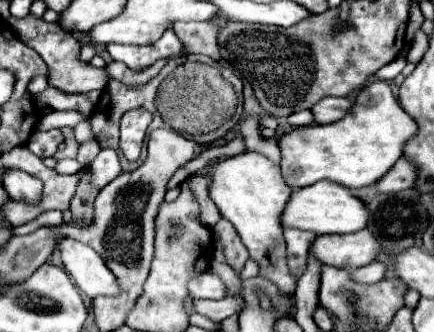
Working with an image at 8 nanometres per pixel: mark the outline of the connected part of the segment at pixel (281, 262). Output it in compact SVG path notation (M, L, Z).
M244 152L212 164L208 178L210 198L218 206L222 218L230 220L238 230L244 246L248 246L250 258L258 262L260 274L272 280L282 292L294 294L296 280L286 268L286 244L280 226L280 214L292 194L292 188L284 182L280 168L262 154Z

